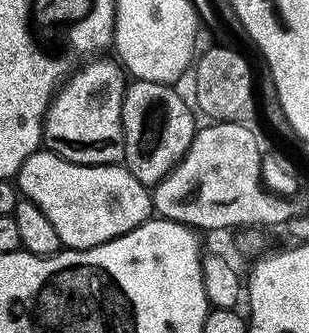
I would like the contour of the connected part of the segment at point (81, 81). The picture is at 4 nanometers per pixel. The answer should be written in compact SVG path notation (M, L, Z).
M94 58L80 70L66 79L59 91L49 101L45 111L44 143L48 151L67 158L76 164L121 164L125 159L125 131L121 121L121 107L127 87L127 76L122 65L105 60L109 58Z

